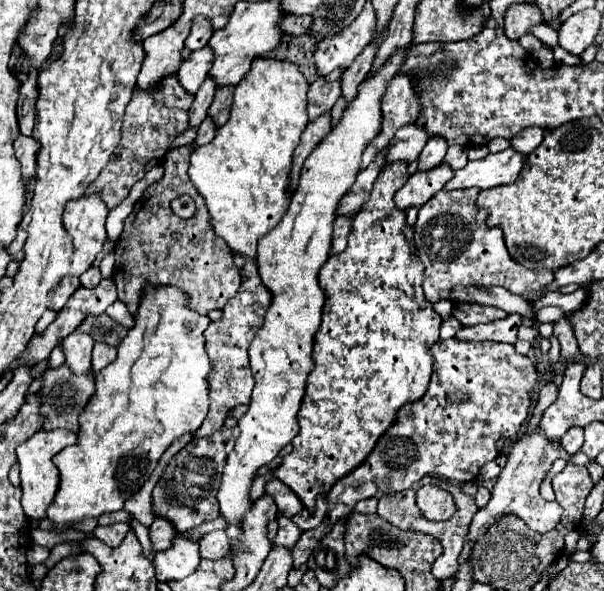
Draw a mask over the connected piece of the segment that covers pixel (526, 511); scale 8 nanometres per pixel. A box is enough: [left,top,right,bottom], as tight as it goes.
[469,427,569,545]

